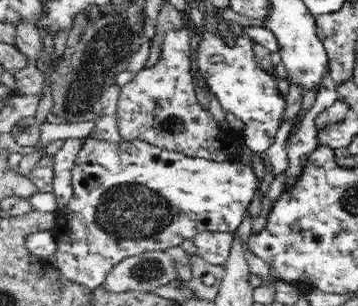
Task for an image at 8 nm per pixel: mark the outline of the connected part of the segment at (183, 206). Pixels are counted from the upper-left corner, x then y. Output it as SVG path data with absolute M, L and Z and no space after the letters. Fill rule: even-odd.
M87 136L84 138L83 147L79 150L75 165L72 167L72 186L73 195L69 203L57 213L55 225L51 229L57 242L57 250L55 253L57 263L54 267L69 281L93 290L97 289L99 284L104 283L107 273L109 273L115 264L129 255L137 255L137 253L147 250L157 251L181 246L186 239L192 240L193 237L196 237L199 233L203 233L203 231L231 233L237 231L237 227L239 227L243 217L247 215L247 208L251 203L251 199L253 199L253 195L255 195L255 191L257 191L257 176L255 176L250 166L237 162L218 162L217 160L205 158L190 158L185 154L165 150L143 141L111 143L93 138L93 136ZM131 146L136 147L138 152L127 153L127 149Z

